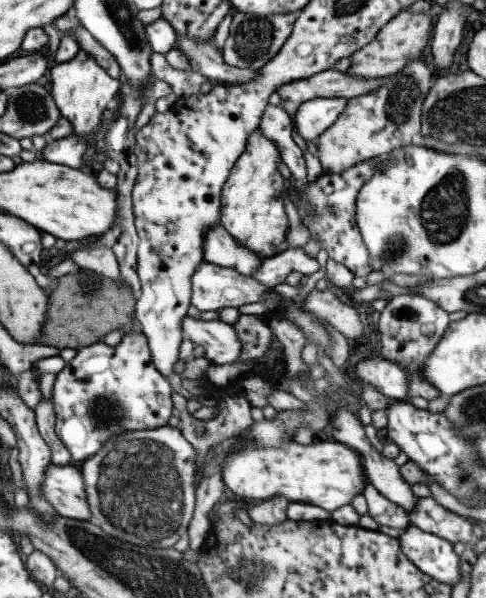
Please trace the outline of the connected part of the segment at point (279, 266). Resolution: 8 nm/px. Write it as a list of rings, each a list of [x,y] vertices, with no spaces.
[[[287,248],[285,251],[266,257],[261,267],[249,276],[268,284],[285,281],[291,271],[299,271],[303,275],[311,275],[320,268],[316,258],[309,257],[302,249]]]

